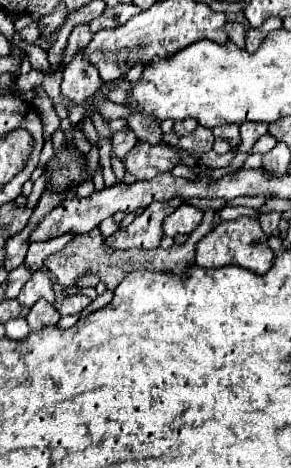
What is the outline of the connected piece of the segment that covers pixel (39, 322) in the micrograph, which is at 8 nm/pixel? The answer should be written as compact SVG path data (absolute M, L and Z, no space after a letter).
M36 302L30 308L26 320L28 320L30 330L38 332L38 330L42 330L46 326L56 326L58 320L60 320L60 314L58 314L58 310L52 304L48 304L48 302Z

